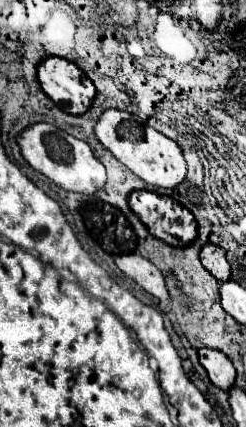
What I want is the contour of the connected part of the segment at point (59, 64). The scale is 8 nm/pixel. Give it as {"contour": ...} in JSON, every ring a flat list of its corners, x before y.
{"contour":[[49,55,37,65,41,89,67,113,85,113,95,99,95,85,85,73,63,57]]}

